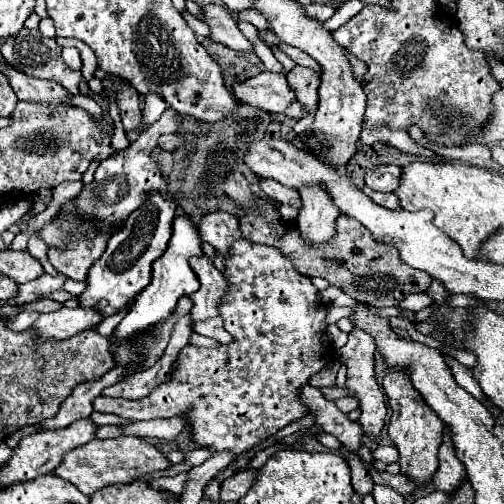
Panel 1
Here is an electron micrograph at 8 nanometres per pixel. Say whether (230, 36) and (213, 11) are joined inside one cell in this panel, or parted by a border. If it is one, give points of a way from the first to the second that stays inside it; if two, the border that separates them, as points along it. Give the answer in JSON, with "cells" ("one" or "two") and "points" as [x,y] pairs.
{"cells":"one","points":[[226,23]]}

